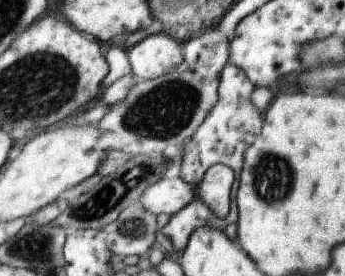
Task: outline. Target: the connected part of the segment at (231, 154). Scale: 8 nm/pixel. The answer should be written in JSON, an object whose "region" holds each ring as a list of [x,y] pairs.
{"region":[[[227,63],[220,75],[218,87],[219,101],[207,114],[199,129],[183,144],[183,161],[181,161],[180,177],[191,187],[197,187],[209,167],[215,164],[225,164],[237,175],[241,173],[241,163],[245,149],[255,141],[265,123],[263,114],[251,103],[251,93],[254,85],[247,79],[245,71]]]}

